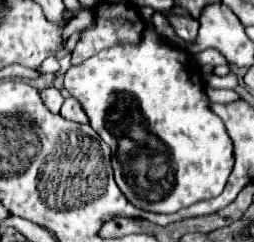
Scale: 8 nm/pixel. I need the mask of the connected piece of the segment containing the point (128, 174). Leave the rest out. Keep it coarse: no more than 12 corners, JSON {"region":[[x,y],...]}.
{"region":[[152,27],[64,73],[134,207],[234,165],[200,65]]}

